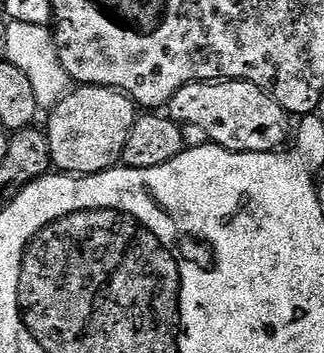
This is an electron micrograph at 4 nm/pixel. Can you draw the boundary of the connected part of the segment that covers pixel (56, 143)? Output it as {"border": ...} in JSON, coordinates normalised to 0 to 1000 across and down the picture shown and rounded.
{"border":[[[256,238],[207,261],[151,320],[148,334],[154,334],[154,354],[139,354],[136,371],[154,416],[157,467],[191,493],[281,499],[299,487],[330,487],[373,456],[383,402],[395,402],[395,380],[407,380],[407,357],[420,337],[420,297],[367,249]]]}

